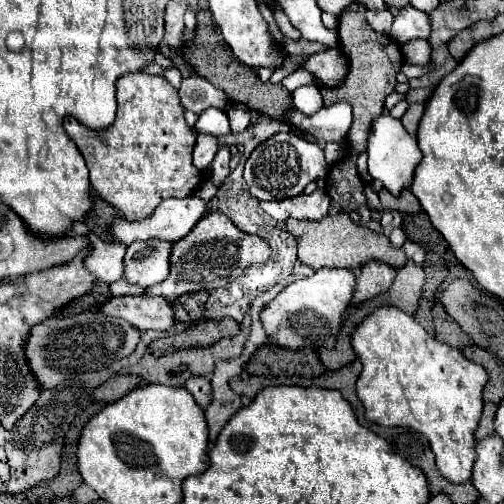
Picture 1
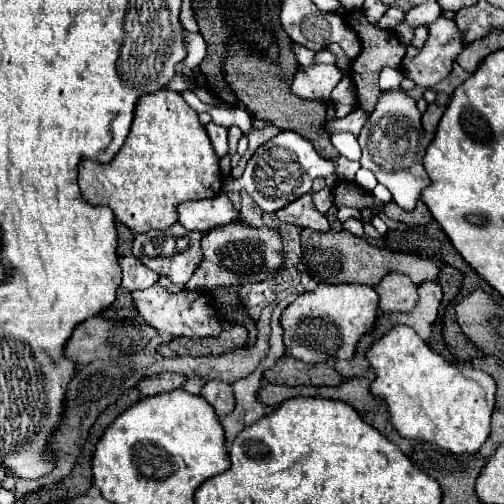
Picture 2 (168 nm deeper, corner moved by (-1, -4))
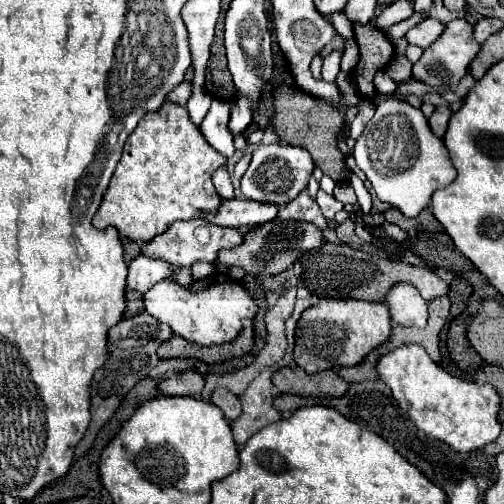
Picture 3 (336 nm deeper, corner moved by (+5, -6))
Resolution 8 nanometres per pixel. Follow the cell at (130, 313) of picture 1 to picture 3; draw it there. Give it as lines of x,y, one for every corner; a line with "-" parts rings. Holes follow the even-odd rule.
224,273
208,275
206,279
196,281
192,287
180,287
178,283
160,281
142,295
142,301
144,301
144,309
154,319
168,323
174,335
180,335
204,347
222,345
236,339
236,335
242,329
242,321
254,319
258,311
248,291

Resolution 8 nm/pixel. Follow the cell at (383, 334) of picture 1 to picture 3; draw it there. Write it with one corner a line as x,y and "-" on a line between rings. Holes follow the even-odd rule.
416,343
396,347
396,351
390,351
378,359
376,371
378,377
390,387
400,411
406,413
408,419
426,433
426,437
448,443
456,451
474,451
482,449
486,443
492,443
500,435
500,397
496,389
450,375
428,357
424,347

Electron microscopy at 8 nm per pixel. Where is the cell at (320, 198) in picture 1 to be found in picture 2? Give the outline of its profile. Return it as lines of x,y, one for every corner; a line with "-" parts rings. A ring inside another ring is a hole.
306,193
306,197
300,197
298,201
294,201
294,205
286,205
286,209
280,209
276,213
276,217
282,223
294,223
304,229
314,229
314,231
328,231
330,229
326,215
316,211
310,193

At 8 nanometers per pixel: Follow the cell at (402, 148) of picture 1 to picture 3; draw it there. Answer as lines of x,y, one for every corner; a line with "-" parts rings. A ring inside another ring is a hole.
396,97
382,99
376,105
376,115
356,139
352,155
360,171
372,183
376,197
402,211
406,217
416,217
430,203
432,193
446,187
456,177
444,143
432,135
422,111

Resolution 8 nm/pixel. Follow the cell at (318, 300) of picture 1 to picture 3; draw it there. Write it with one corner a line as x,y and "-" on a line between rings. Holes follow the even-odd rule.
318,299
318,303
308,307
298,321
294,361
306,373
352,367
360,363
368,351
388,341
390,329
390,313
384,303
364,299

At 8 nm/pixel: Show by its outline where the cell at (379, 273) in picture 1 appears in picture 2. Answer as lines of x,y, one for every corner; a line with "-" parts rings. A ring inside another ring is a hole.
388,273
376,285
376,291
380,297
382,313
394,313
394,311
408,313
418,303
418,285
414,285
410,277
400,273

